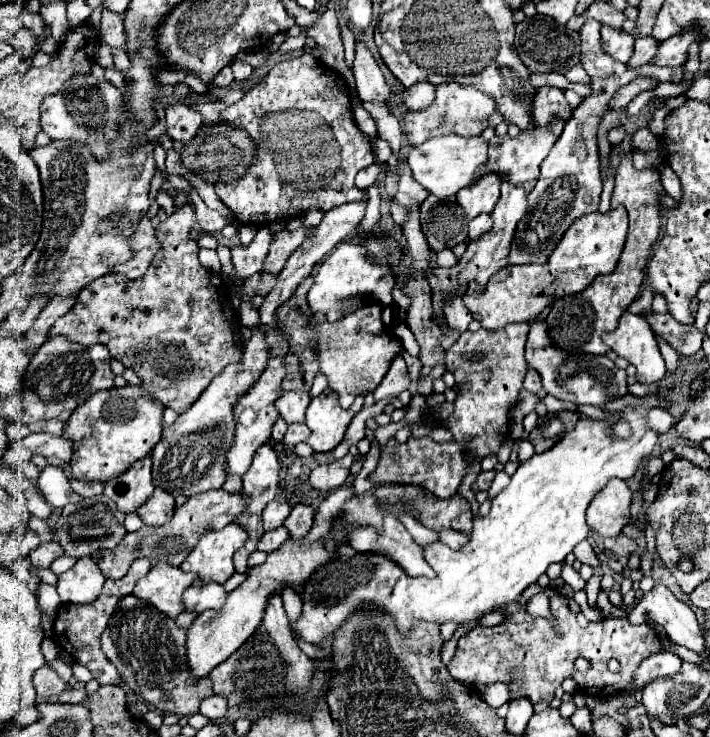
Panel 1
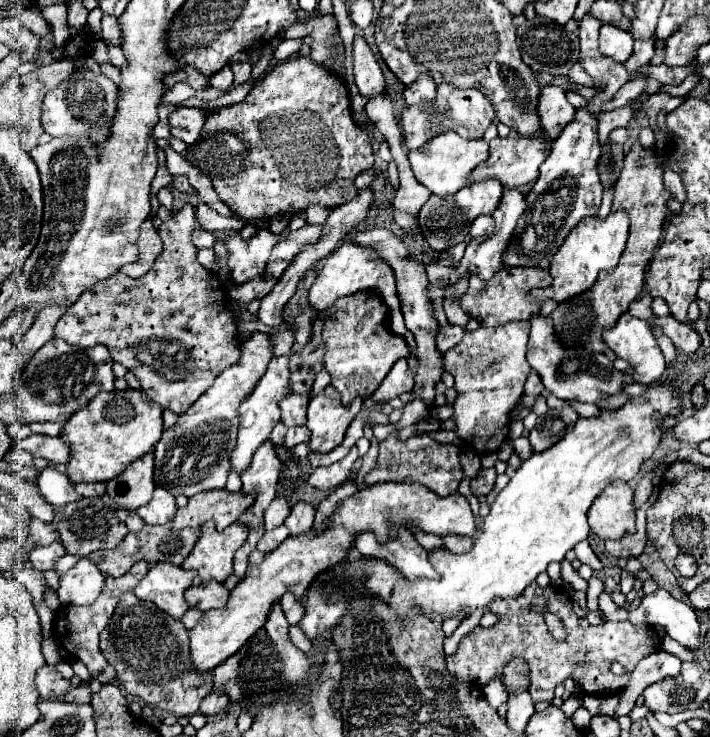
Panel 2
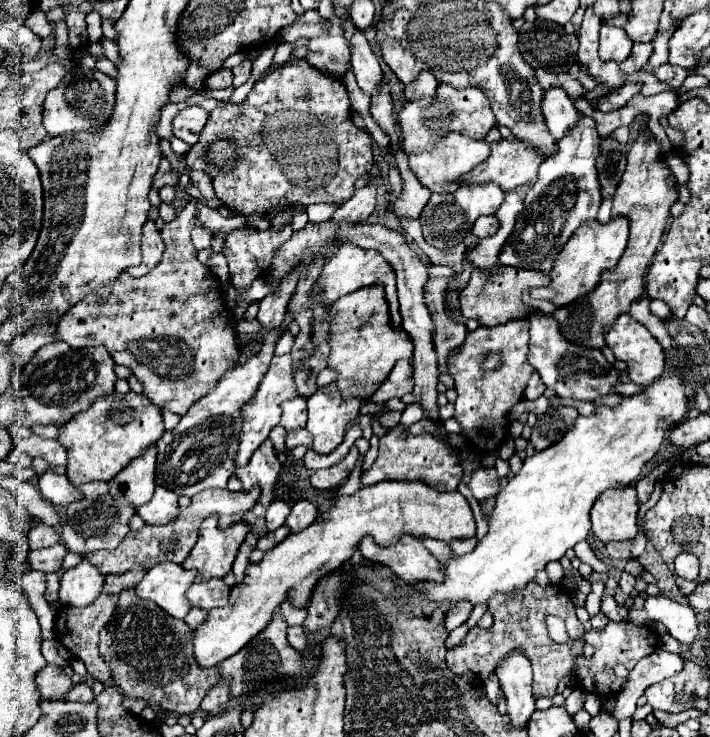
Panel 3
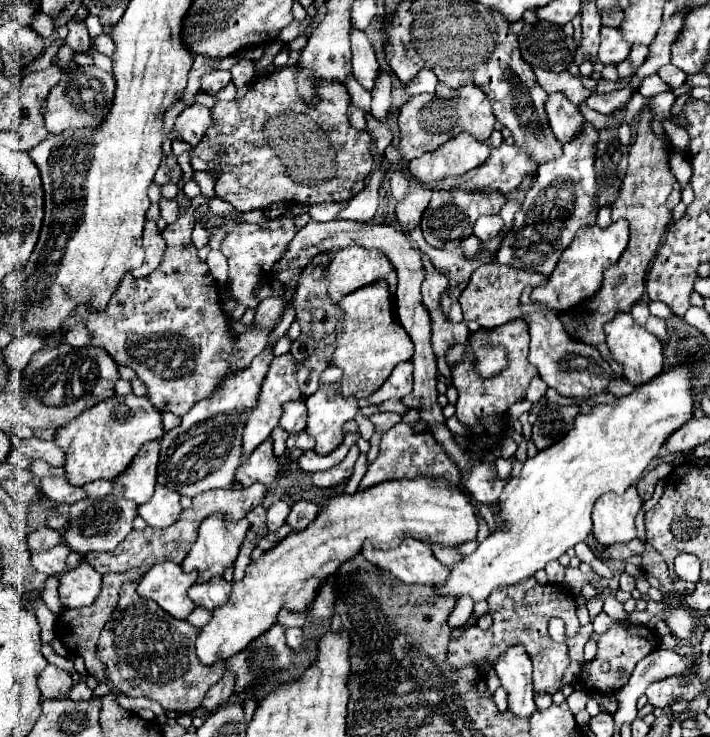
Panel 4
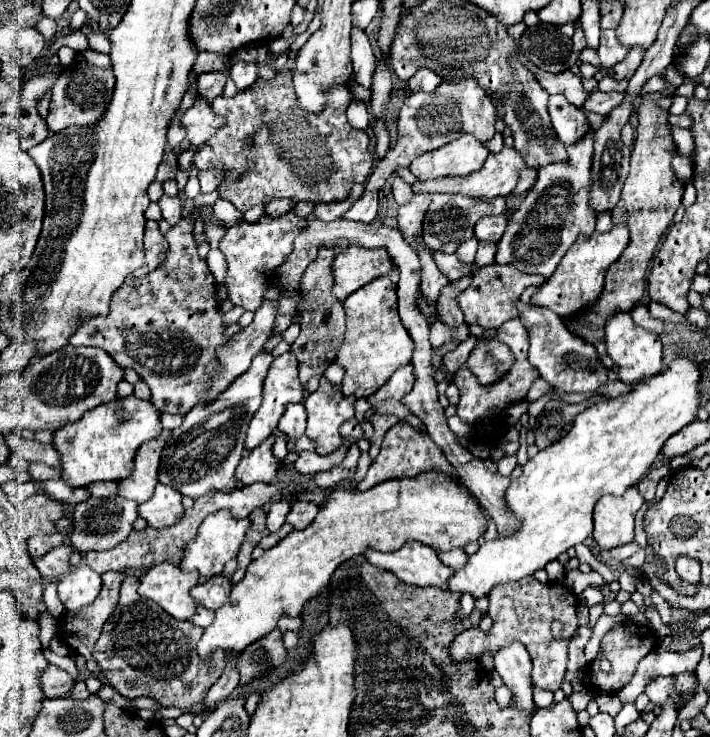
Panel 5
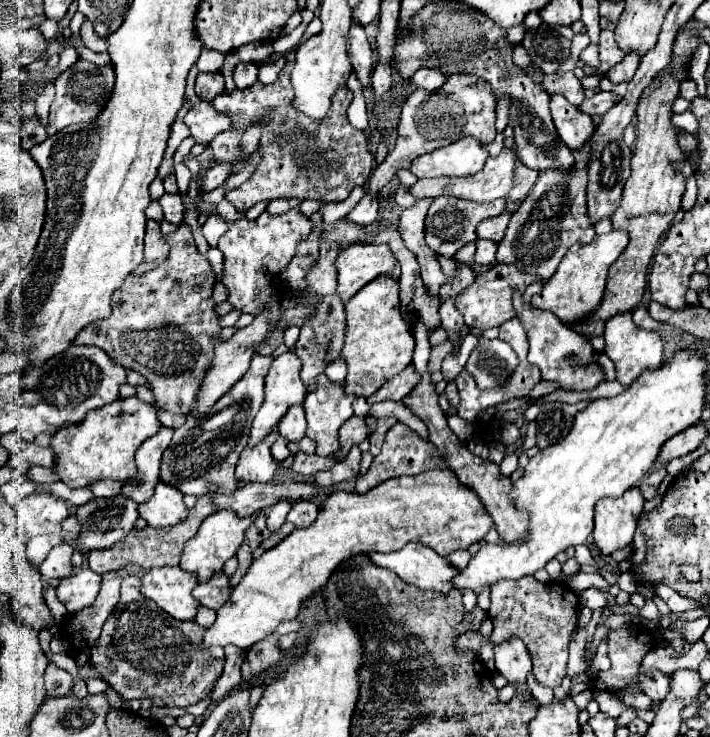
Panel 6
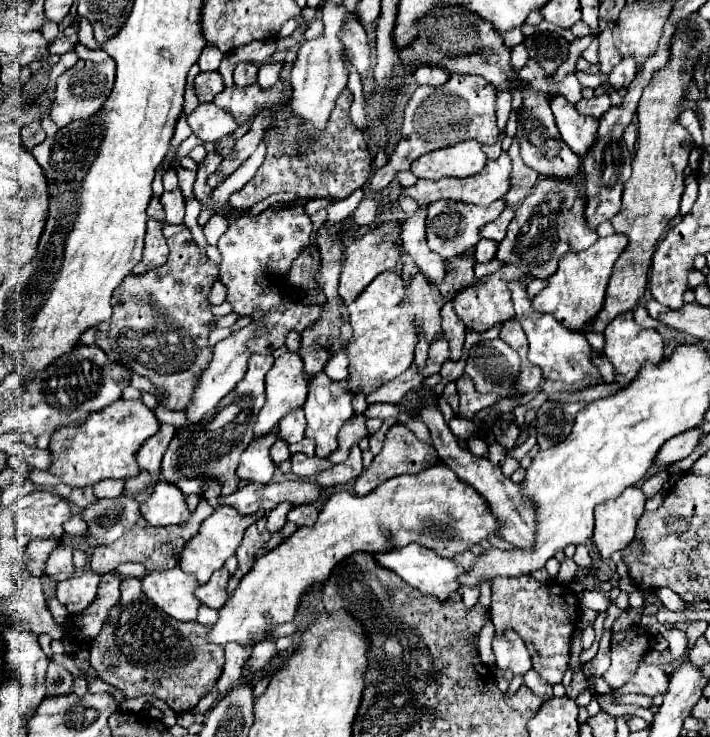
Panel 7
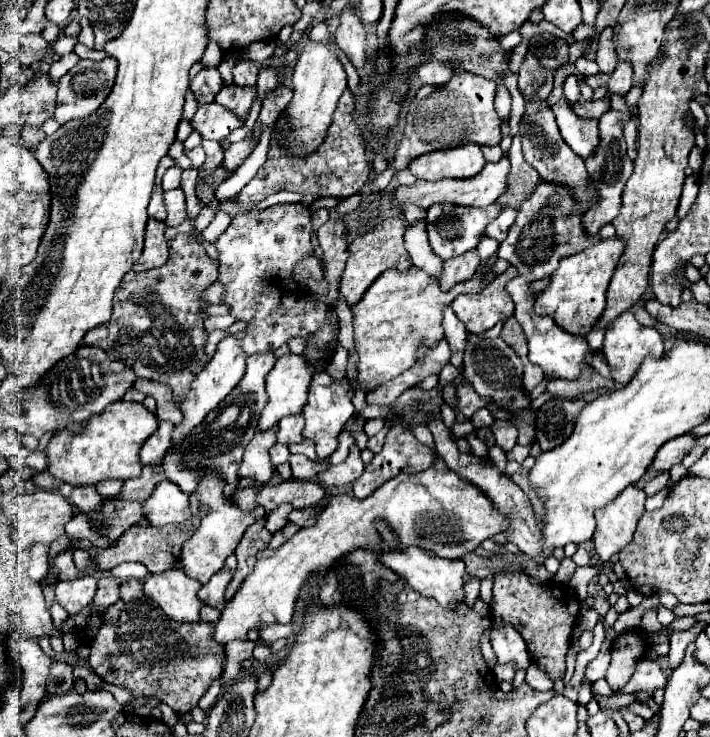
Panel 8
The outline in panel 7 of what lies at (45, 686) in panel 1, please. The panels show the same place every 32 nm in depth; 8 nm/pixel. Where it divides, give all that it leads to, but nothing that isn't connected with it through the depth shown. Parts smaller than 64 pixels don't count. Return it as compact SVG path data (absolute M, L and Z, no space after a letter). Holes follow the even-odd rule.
M50 662L48 676L46 676L46 688L48 688L48 696L70 694L72 692L72 674L64 666Z

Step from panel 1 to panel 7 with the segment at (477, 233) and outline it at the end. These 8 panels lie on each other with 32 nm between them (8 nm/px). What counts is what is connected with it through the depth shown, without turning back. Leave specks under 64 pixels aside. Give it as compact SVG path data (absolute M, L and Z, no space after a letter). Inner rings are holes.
M504 208L502 216L498 216L494 222L490 222L490 224L486 224L486 226L482 228L482 232L480 232L482 238L492 238L492 240L496 240L496 242L504 240L506 228L508 228L508 224L512 222L512 218L514 218L514 210L512 210L512 208Z

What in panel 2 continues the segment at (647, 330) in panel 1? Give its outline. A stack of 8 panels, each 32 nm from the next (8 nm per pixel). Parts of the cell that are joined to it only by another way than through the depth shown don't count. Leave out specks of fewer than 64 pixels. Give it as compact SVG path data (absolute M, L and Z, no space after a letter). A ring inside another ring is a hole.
M626 312L618 318L616 326L606 330L602 336L606 346L634 368L634 382L650 386L660 380L666 370L664 356L644 320L638 320Z

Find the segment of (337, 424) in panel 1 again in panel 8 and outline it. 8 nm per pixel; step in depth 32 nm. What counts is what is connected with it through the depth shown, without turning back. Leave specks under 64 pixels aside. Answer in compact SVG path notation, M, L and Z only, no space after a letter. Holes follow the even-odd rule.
M316 372L320 378L318 382L326 382L326 384L318 384L314 386L314 378L312 378L312 384L310 384L310 396L308 396L308 404L302 412L304 416L304 430L302 430L302 436L304 438L310 438L314 440L316 444L316 452L322 460L328 460L334 450L338 448L338 434L342 432L342 428L346 426L346 422L354 416L354 406L350 402L350 396L342 392L342 386L348 386L348 380L342 378L342 380L326 380L326 372Z

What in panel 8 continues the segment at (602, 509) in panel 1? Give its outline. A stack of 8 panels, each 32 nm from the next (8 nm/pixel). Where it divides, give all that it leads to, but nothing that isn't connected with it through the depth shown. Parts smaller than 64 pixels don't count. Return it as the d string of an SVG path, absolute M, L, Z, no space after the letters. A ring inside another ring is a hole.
M628 486L616 500L608 506L596 510L596 532L594 550L600 562L608 562L612 554L618 554L624 546L632 542L638 520L644 514L646 492L638 486Z

